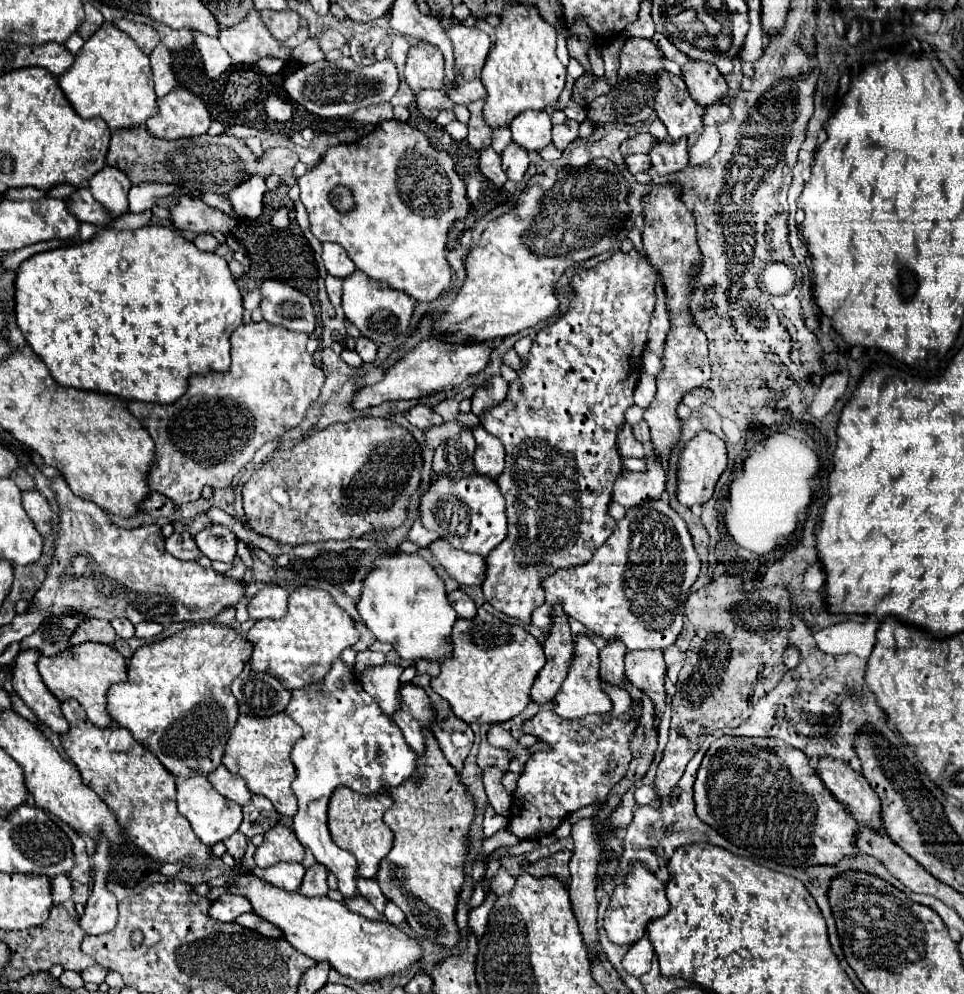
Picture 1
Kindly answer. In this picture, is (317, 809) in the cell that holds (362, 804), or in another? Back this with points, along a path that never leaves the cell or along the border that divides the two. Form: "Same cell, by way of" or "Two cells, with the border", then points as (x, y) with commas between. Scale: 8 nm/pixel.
Two cells, with the border (340, 847), (333, 841), (328, 826), (327, 811), (333, 791), (345, 786), (362, 794), (387, 792)

